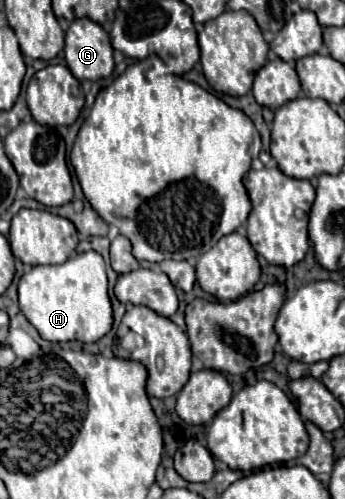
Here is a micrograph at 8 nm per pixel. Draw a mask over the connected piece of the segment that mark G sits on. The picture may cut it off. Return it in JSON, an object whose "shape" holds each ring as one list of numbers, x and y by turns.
{"shape":[[87,17,71,23,65,33,63,52,67,67,79,81,97,81,113,73,115,63,109,35]]}

